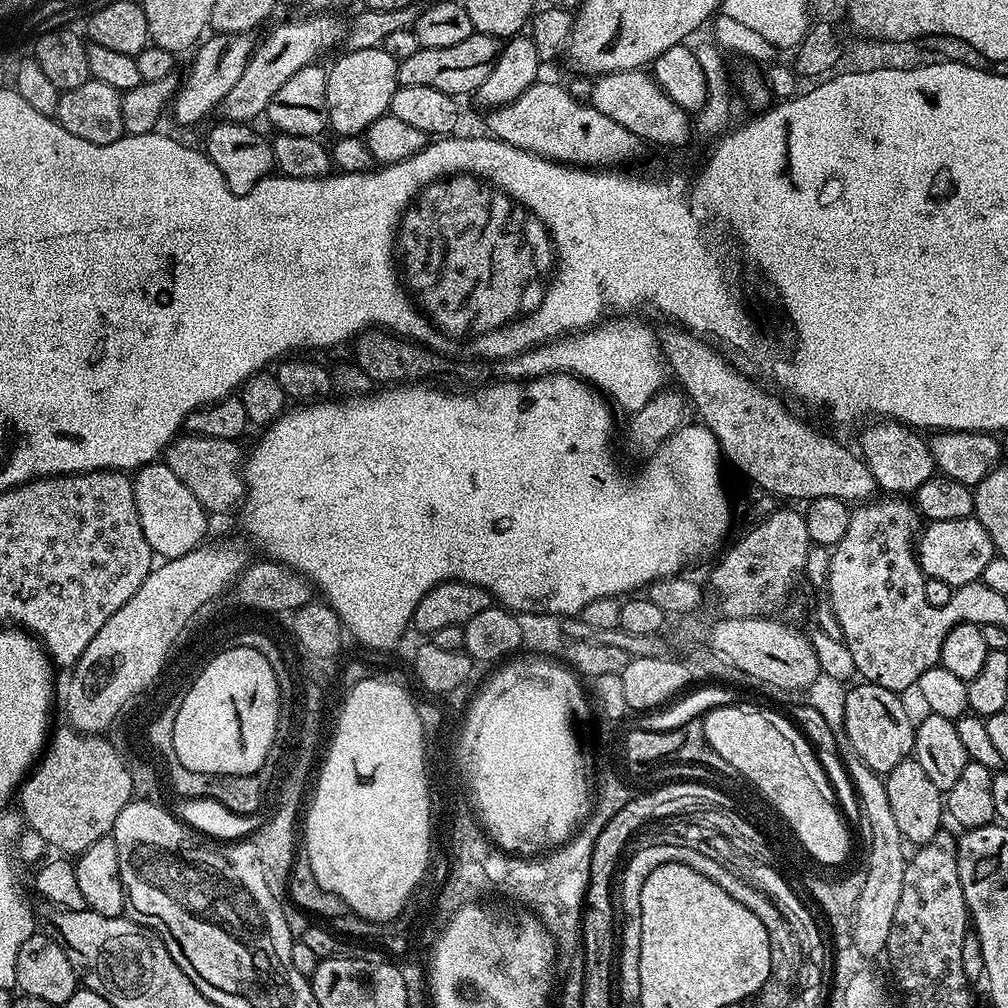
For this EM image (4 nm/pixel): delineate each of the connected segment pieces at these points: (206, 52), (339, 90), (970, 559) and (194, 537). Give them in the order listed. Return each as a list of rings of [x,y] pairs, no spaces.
[[[248,34],[230,36],[227,38],[205,39],[203,43],[195,49],[191,57],[192,69],[188,72],[188,77],[184,80],[184,85],[177,87],[174,92],[174,99],[170,104],[170,116],[180,124],[196,124],[199,120],[204,120],[212,111],[219,109],[224,103],[226,94],[238,86],[238,78],[246,74],[246,66],[252,58],[254,51],[253,37]]]
[[[383,46],[366,50],[354,48],[345,53],[327,69],[328,128],[336,131],[337,137],[360,136],[367,132],[375,120],[391,109],[398,87],[398,61]]]
[[[967,516],[954,518],[950,522],[933,520],[927,527],[919,533],[918,543],[915,545],[915,557],[925,577],[953,586],[977,583],[982,570],[986,570],[986,562],[990,562],[994,555],[992,539],[990,534],[986,534],[982,522]]]
[[[153,462],[136,469],[132,489],[142,534],[146,534],[146,542],[157,557],[173,560],[176,553],[191,551],[205,539],[204,531],[208,528],[209,517],[204,507],[167,464]]]

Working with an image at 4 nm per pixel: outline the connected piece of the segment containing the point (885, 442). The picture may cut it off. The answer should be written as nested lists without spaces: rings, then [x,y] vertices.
[[[872,422],[860,436],[859,455],[874,474],[876,487],[884,494],[914,494],[931,476],[937,475],[934,454],[928,440],[907,424],[895,422]]]

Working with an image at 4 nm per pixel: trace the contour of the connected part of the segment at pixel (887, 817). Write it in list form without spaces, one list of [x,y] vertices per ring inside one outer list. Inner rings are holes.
[[[855,754],[844,756],[844,768],[848,771],[850,787],[856,792],[859,811],[864,811],[864,820],[868,823],[868,868],[863,869],[864,885],[862,894],[858,894],[858,906],[854,918],[852,943],[855,951],[864,956],[876,956],[885,951],[894,926],[894,910],[898,910],[898,898],[902,898],[902,878],[906,878],[908,856],[905,838],[898,830],[898,821],[890,811],[890,798],[886,796],[885,777],[870,770],[862,758]]]

